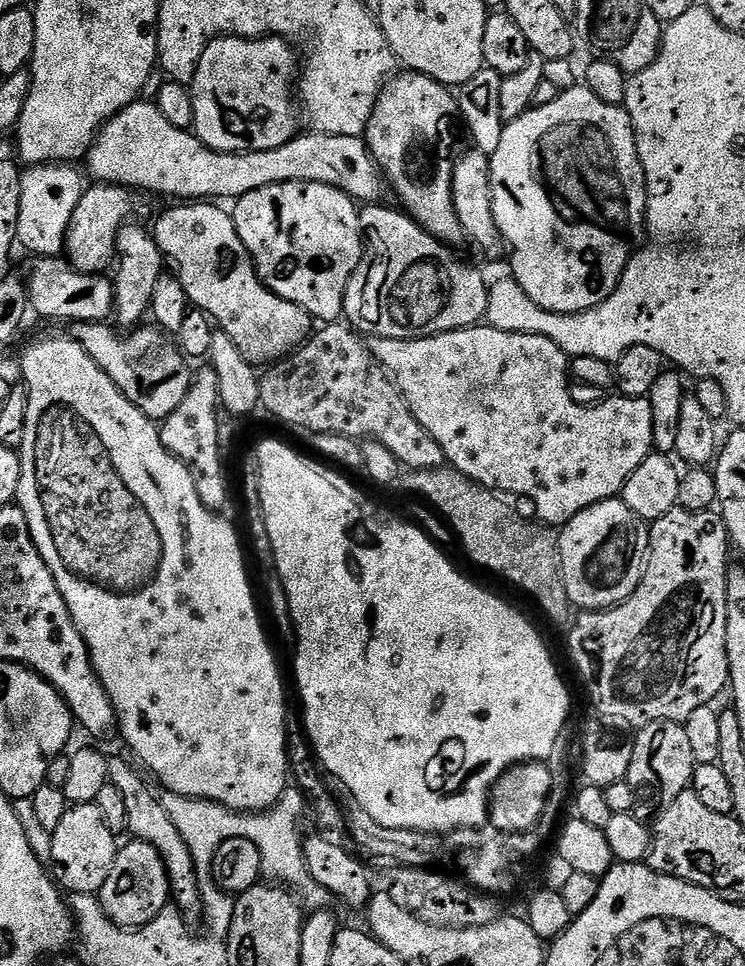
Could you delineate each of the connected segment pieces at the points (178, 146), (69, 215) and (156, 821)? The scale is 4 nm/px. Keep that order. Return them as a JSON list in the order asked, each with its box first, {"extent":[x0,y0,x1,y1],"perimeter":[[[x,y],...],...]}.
[{"extent":[86,98,386,205],"perimeter":[[[141,98],[126,106],[115,118],[100,129],[100,135],[87,152],[86,165],[92,171],[92,180],[101,184],[118,184],[144,192],[157,192],[160,196],[177,196],[180,202],[235,202],[250,190],[262,190],[262,186],[274,186],[282,182],[318,182],[322,186],[334,186],[361,205],[379,204],[385,198],[386,181],[384,173],[368,149],[367,139],[359,136],[335,136],[315,130],[298,134],[286,146],[261,152],[216,152],[207,148],[189,129],[174,126],[156,108],[155,103]]]},{"extent":[16,164,86,257],"perimeter":[[[38,164],[23,169],[20,178],[20,205],[18,206],[18,230],[16,239],[19,247],[29,248],[33,257],[59,257],[65,251],[64,238],[68,235],[68,227],[74,218],[74,210],[82,198],[86,181],[75,172],[75,167],[68,164]]]},{"extent":[108,756,202,917],"perimeter":[[[112,756],[108,762],[108,783],[118,786],[118,791],[121,792],[123,800],[126,801],[126,826],[128,827],[127,835],[134,840],[141,840],[150,846],[154,846],[154,850],[158,850],[158,854],[162,858],[162,862],[166,866],[166,874],[168,875],[168,891],[170,900],[175,907],[179,908],[184,913],[185,917],[199,917],[202,912],[202,897],[200,895],[200,879],[196,873],[196,863],[193,855],[190,854],[190,849],[187,848],[185,840],[180,833],[181,825],[176,824],[174,817],[168,813],[168,808],[152,793],[152,788],[123,760],[120,756]]]}]

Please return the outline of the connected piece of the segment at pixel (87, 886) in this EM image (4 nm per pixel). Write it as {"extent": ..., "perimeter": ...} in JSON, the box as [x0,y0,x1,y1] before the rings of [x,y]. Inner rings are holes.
{"extent":[50,804,118,895],"perimeter":[[[73,804],[66,810],[58,830],[52,833],[52,859],[50,875],[65,893],[97,895],[102,886],[106,886],[106,878],[110,878],[110,870],[114,870],[114,862],[118,851],[118,838],[106,826],[106,818],[102,818],[102,810],[94,804]]]}

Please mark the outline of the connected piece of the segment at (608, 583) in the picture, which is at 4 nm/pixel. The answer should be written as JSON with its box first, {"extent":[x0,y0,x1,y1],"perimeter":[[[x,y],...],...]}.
{"extent":[558,499,649,610],"perimeter":[[[623,499],[603,500],[594,506],[590,506],[586,510],[582,510],[574,518],[570,518],[568,524],[563,525],[559,529],[558,539],[560,541],[560,577],[564,580],[566,586],[566,594],[573,605],[580,610],[599,610],[602,608],[612,608],[616,604],[620,604],[623,600],[628,599],[630,594],[634,594],[634,590],[640,585],[640,579],[644,573],[644,563],[648,560],[648,530],[649,525],[642,519],[638,518],[638,514],[634,514],[634,510],[630,510],[630,506],[626,506]]]}

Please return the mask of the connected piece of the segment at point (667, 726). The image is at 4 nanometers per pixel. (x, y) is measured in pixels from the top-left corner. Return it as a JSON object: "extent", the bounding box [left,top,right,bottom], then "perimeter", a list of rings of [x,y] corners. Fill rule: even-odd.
{"extent":[627,722,697,826],"perimeter":[[[650,722],[637,732],[640,733],[636,736],[636,744],[631,745],[632,761],[627,781],[637,793],[644,795],[645,792],[646,795],[652,796],[652,800],[641,799],[634,813],[638,822],[651,826],[659,816],[666,814],[666,810],[670,810],[678,794],[689,791],[697,763],[683,724]]]}

